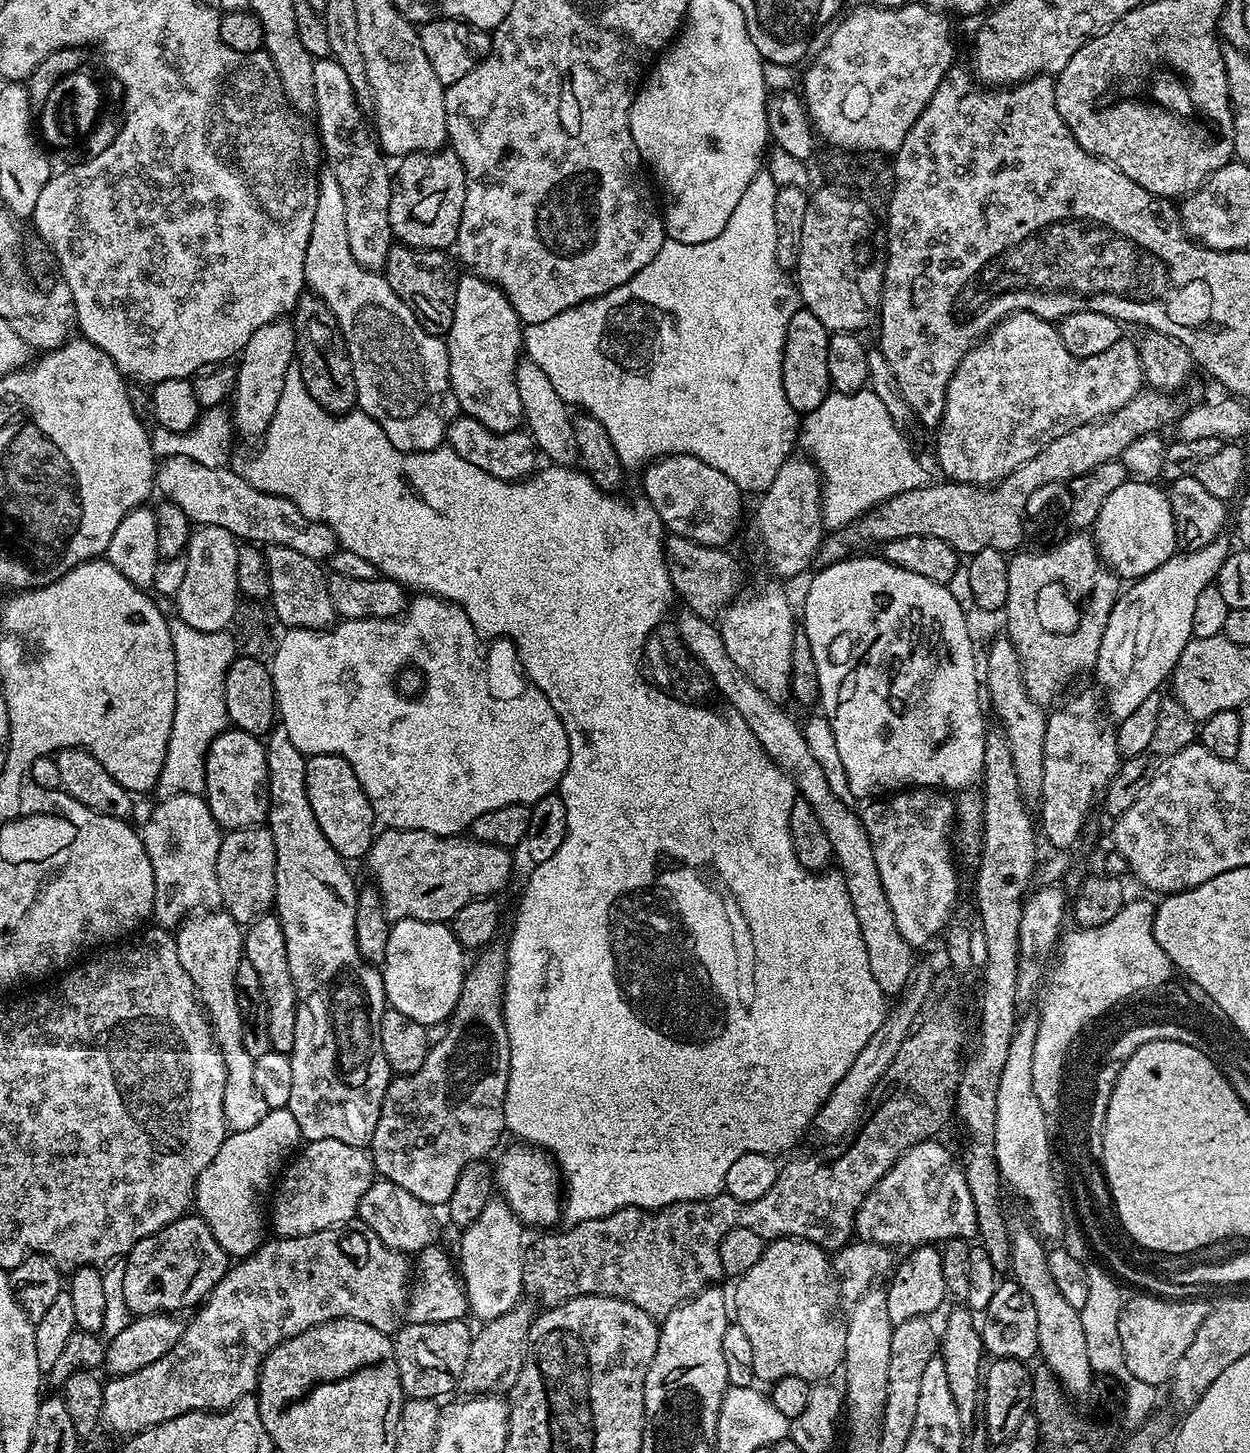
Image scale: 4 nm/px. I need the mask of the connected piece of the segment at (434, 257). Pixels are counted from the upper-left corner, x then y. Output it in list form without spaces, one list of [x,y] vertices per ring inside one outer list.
[[[394,246],[382,269],[382,274],[390,282],[390,290],[394,290],[394,294],[398,294],[398,298],[402,298],[402,302],[411,306],[426,331],[437,334],[447,334],[450,330],[450,322],[454,322],[454,298],[458,294],[458,282],[460,281],[458,271],[456,272],[457,261],[453,257],[452,261],[448,255],[447,251],[438,248]]]

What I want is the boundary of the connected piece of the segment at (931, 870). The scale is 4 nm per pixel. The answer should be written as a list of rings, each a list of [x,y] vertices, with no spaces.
[[[910,788],[901,790],[887,798],[876,798],[863,805],[862,819],[864,829],[870,838],[870,846],[874,850],[874,862],[878,862],[878,874],[882,878],[882,890],[886,890],[886,902],[890,902],[890,910],[894,910],[894,922],[898,922],[898,934],[906,938],[906,942],[912,945],[913,949],[920,950],[923,944],[928,944],[936,935],[945,931],[948,919],[956,908],[956,899],[960,896],[960,876],[956,873],[956,864],[952,861],[952,844],[948,841],[948,831],[953,831],[956,819],[956,805],[951,795],[935,788]]]

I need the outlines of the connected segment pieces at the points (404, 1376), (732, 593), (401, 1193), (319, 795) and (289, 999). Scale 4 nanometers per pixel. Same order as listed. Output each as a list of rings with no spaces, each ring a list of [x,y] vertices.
[[[467,1319],[454,1322],[422,1322],[421,1324],[401,1324],[399,1330],[392,1336],[394,1358],[398,1362],[400,1384],[404,1387],[405,1397],[411,1399],[428,1399],[439,1401],[439,1396],[451,1397],[452,1391],[457,1391],[462,1374],[466,1370],[466,1358],[470,1358],[470,1346],[474,1335],[473,1329],[468,1329]]]
[[[669,535],[664,542],[664,556],[668,559],[668,573],[672,579],[672,590],[684,599],[683,607],[698,618],[715,621],[723,609],[737,595],[740,580],[736,577],[736,560],[724,548],[702,546],[681,536]]]
[[[376,1178],[373,1179],[370,1190],[366,1190],[362,1196],[358,1218],[370,1226],[370,1230],[374,1230],[374,1234],[378,1234],[386,1246],[405,1254],[418,1254],[426,1246],[437,1243],[436,1220],[432,1217],[432,1212],[433,1205],[414,1198],[414,1194],[410,1194],[410,1190],[406,1190],[395,1179]]]
[[[334,754],[307,757],[306,794],[310,798],[310,810],[314,810],[314,818],[318,818],[322,834],[326,834],[326,842],[334,846],[336,853],[348,862],[353,862],[359,856],[360,859],[367,857],[378,821],[370,806],[370,798],[366,798],[362,782],[358,782],[358,774],[354,774],[350,762]]]
[[[275,914],[260,916],[247,925],[244,932],[243,959],[254,966],[258,982],[262,982],[262,998],[266,998],[268,1029],[271,1051],[291,1053],[294,1046],[294,1024],[296,1022],[296,987],[290,974],[290,958],[286,952],[286,934],[282,922]]]

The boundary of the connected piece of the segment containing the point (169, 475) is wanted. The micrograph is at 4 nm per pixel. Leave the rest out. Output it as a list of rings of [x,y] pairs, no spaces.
[[[168,456],[159,461],[156,469],[155,487],[161,492],[167,503],[179,506],[182,514],[186,514],[193,525],[209,524],[210,526],[222,526],[230,530],[230,534],[240,542],[251,542],[257,546],[286,546],[290,550],[298,550],[298,554],[306,554],[311,560],[327,561],[338,551],[338,541],[334,530],[330,530],[328,524],[314,522],[294,506],[285,496],[275,496],[269,492],[258,490],[239,471],[231,472],[231,467],[215,468],[204,466],[200,462],[192,461],[182,456]]]

